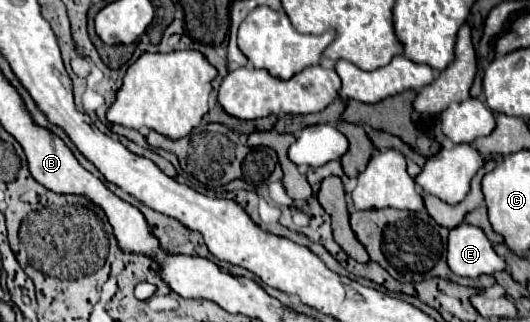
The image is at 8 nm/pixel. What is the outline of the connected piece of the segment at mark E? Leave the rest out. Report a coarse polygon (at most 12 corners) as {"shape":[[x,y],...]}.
{"shape":[[449,229],[447,263],[473,279],[505,269],[485,233]]}

